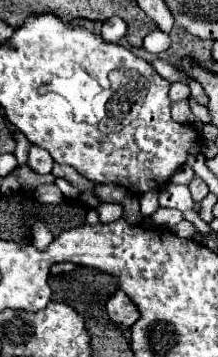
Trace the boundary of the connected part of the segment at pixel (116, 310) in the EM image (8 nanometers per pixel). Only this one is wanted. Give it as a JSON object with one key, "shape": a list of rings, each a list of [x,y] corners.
{"shape":[[[116,290],[110,296],[110,300],[106,302],[106,310],[108,310],[110,320],[114,320],[116,324],[122,324],[122,326],[132,326],[140,316],[136,304],[122,290]]]}

